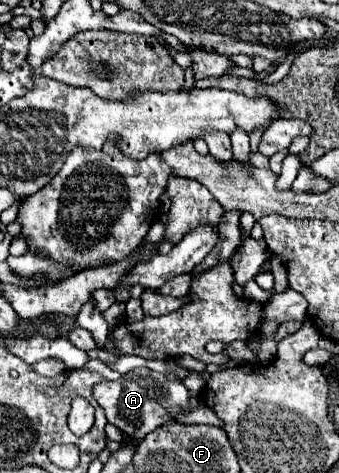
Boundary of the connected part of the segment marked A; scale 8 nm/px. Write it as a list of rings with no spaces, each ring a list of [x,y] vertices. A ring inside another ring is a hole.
[[[133,369],[119,381],[101,381],[93,385],[93,397],[105,409],[109,423],[119,427],[127,437],[143,439],[157,425],[171,423],[179,407],[187,407],[189,391],[181,381],[169,381],[163,373]]]

